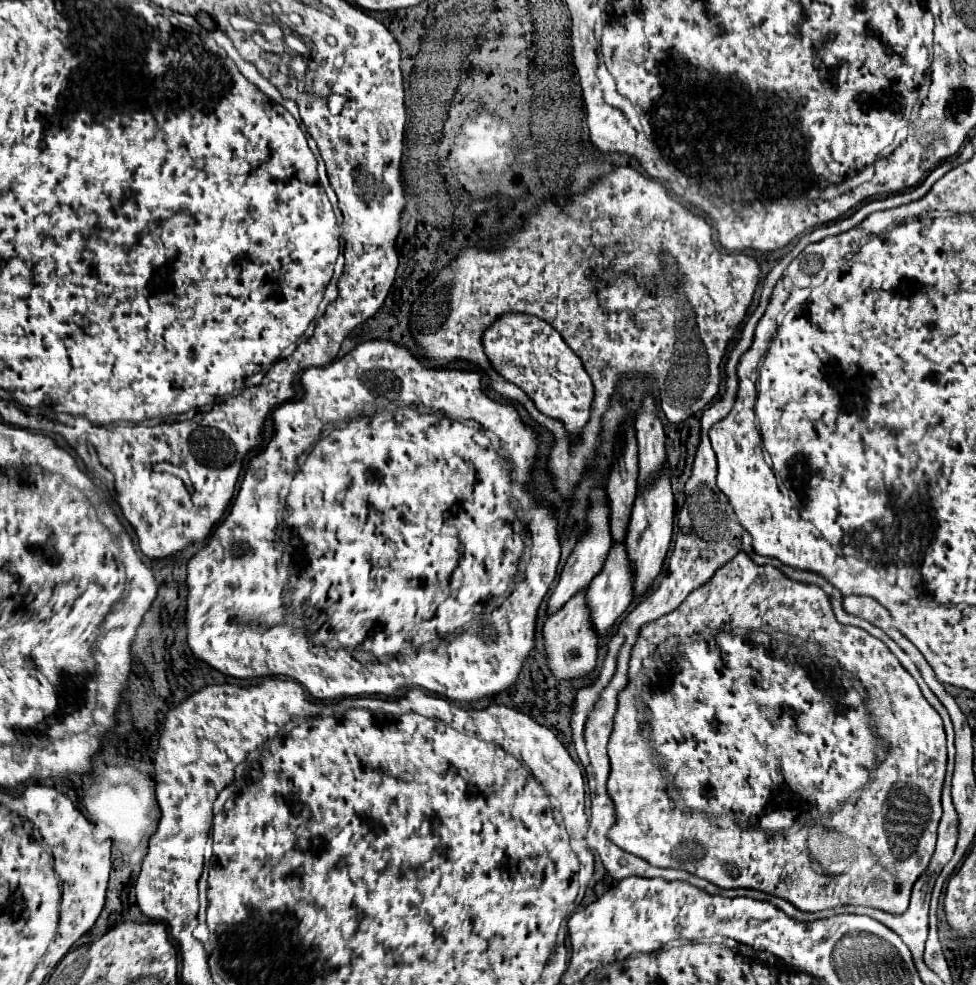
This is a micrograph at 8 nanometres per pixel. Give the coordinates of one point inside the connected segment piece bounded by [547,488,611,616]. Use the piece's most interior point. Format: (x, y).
(587, 559)

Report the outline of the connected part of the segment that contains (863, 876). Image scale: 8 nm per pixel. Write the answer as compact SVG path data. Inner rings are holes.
M741 552L731 562L727 562L723 568L719 568L717 574L705 586L701 586L689 598L685 598L685 602L677 610L643 626L639 640L633 648L633 654L637 654L637 656L631 658L629 686L619 694L619 710L617 710L615 728L613 728L613 734L609 740L611 774L609 774L607 786L609 786L609 796L613 798L615 808L617 808L617 824L609 830L611 842L615 842L625 852L643 858L651 866L687 870L691 874L697 874L697 876L717 884L719 888L765 890L765 892L775 894L783 900L789 900L793 906L797 906L803 912L817 912L817 910L845 905L881 908L889 914L903 914L907 910L911 886L923 874L923 870L927 868L927 864L933 856L933 850L935 850L937 826L939 826L939 818L941 818L941 788L943 788L943 780L945 780L947 750L945 750L945 732L943 732L941 716L923 698L917 682L899 664L899 660L891 654L891 650L881 640L877 640L875 636L869 636L865 630L859 630L855 626L839 624L835 620L835 614L831 610L831 602L829 602L827 594L819 586L787 580L787 576L781 570L777 570L775 566L759 566L759 564L751 562L751 558L745 552ZM715 626L730 626L731 629L728 631L723 628L725 632L719 636L717 633L722 630L721 628L715 629ZM770 630L783 630L783 634L795 634L795 638L799 638L799 644L804 644L807 650L799 650L790 642L775 641L774 634L768 632ZM663 634L667 634L667 638L670 635L671 642L665 644L664 654L655 653L659 648L659 642L663 642ZM653 654L659 655L655 656L657 658L655 660L655 664L657 664L655 684L653 684L650 696L642 701L646 711L639 712L639 706L635 706L635 698L639 698L639 686L647 686L649 670L653 668L653 660L651 660ZM797 804L813 806L813 814L811 814L811 810L805 812L811 816L809 820L821 815L821 818L818 817L813 822L808 839L807 822L803 823L807 820L807 816L805 818L801 816L801 806L798 808ZM839 830L845 834L845 854L851 854L851 866L843 874L825 874L825 872L817 874L817 872L813 872L813 866L811 866L811 860L807 854L807 846L810 858L817 856L819 860L823 860L821 866L829 866L831 862L827 862L827 858L839 858Z

